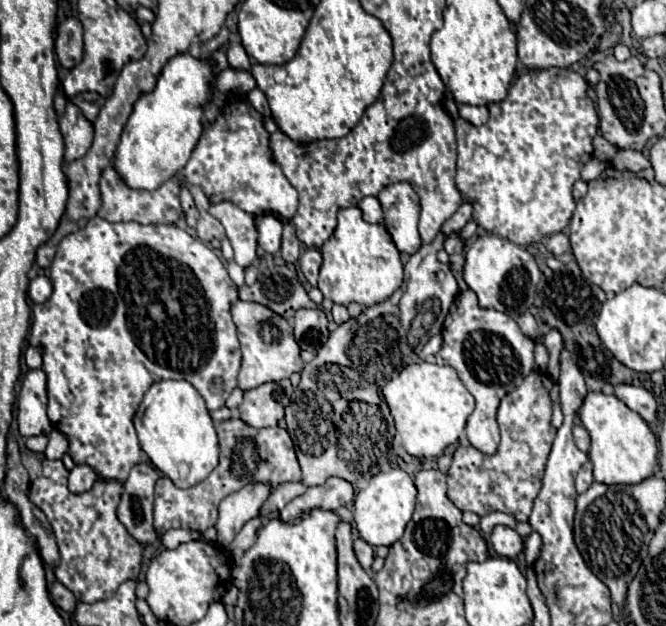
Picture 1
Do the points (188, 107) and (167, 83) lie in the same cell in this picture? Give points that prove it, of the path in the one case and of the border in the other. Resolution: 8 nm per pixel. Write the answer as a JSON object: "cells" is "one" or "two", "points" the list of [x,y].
{"cells":"one","points":[[170,102]]}

